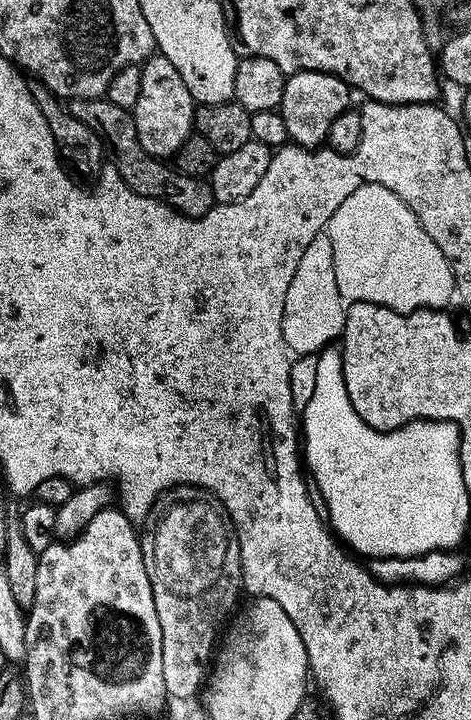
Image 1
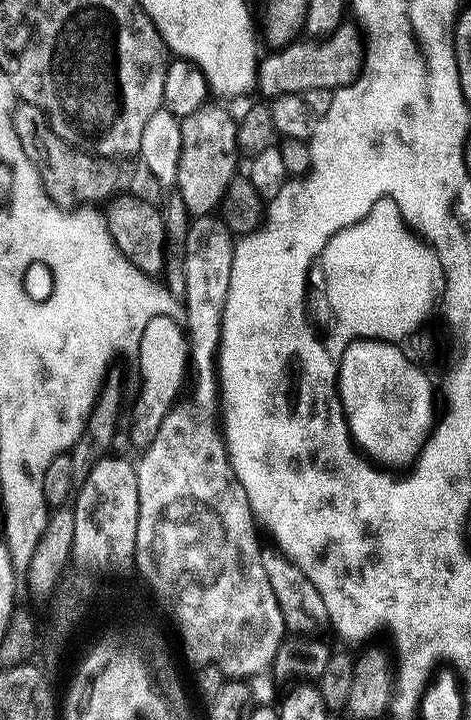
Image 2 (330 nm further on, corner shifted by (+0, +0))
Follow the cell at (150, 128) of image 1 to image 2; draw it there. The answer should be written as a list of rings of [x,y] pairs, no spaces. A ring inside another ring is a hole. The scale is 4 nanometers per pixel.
[[[205,106],[180,120],[181,160],[178,162],[175,191],[193,217],[207,216],[219,209],[232,180],[237,179],[236,156],[241,155],[236,137],[237,117],[224,108]]]

